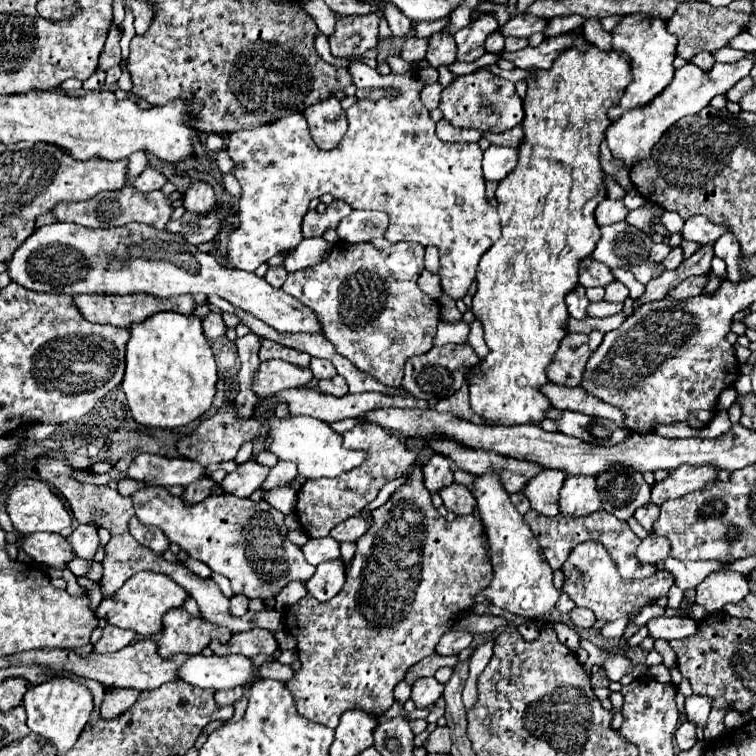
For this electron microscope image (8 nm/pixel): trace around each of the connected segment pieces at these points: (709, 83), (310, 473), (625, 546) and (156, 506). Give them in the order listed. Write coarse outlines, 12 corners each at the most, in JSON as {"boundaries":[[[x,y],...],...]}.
{"boundaries":[[[753,60],[687,62],[643,108],[605,136],[629,170],[651,156],[679,118],[709,106],[753,68]],[[311,416],[269,418],[271,452],[303,478],[335,478],[367,460]],[[611,512],[525,522],[553,570],[587,540],[601,542],[623,580],[655,574],[635,556],[641,538]],[[231,494],[187,504],[133,496],[141,524],[231,580],[275,598],[315,572],[285,514]]]}

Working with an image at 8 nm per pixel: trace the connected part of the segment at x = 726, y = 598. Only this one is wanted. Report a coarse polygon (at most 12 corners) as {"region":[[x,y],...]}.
{"region":[[711,572],[697,588],[695,602],[707,612],[741,602],[747,576]]}

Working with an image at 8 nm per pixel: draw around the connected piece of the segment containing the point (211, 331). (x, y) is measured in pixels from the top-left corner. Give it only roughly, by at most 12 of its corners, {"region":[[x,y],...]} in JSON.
{"region":[[219,312],[203,320],[207,338],[223,338],[227,326]]}

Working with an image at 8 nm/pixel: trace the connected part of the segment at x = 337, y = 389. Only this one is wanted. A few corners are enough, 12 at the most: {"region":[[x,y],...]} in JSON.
{"region":[[339,374],[319,380],[323,394],[343,396],[349,392],[347,382]]}

